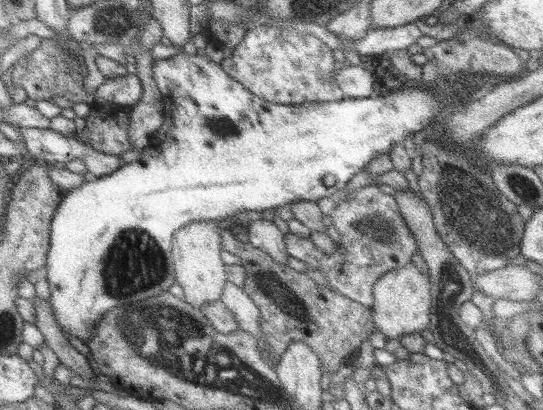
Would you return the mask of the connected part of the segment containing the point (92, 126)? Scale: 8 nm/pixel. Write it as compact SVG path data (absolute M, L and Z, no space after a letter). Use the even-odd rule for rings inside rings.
M92 104L85 128L75 135L93 150L118 157L132 148L128 139L128 112L115 104Z

